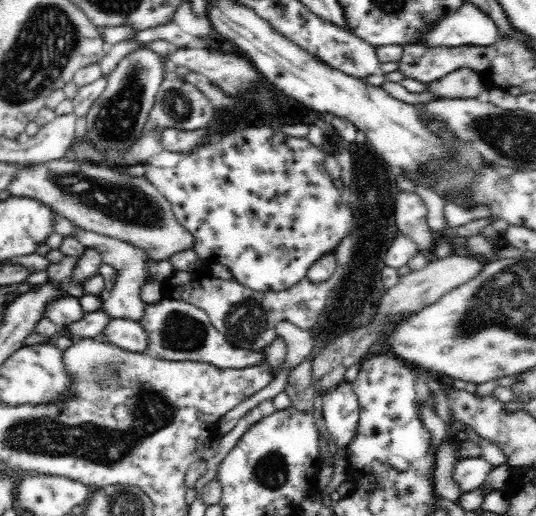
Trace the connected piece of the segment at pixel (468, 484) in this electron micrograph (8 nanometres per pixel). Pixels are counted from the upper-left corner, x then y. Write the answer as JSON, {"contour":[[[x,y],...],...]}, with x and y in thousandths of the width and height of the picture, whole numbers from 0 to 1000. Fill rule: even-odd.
{"contour":[[[864,886],[849,897],[843,922],[862,955],[871,955],[897,944],[920,907],[901,886]]]}

